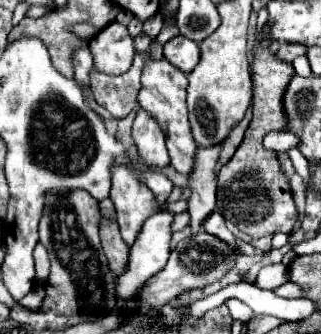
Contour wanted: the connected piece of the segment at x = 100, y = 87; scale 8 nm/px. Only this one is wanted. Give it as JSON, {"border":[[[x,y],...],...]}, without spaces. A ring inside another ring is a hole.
{"border":[[[135,56],[133,66],[121,76],[101,74],[97,68],[91,68],[91,92],[97,104],[105,106],[115,118],[125,118],[131,110],[137,108],[139,78],[143,68],[143,56]]]}

